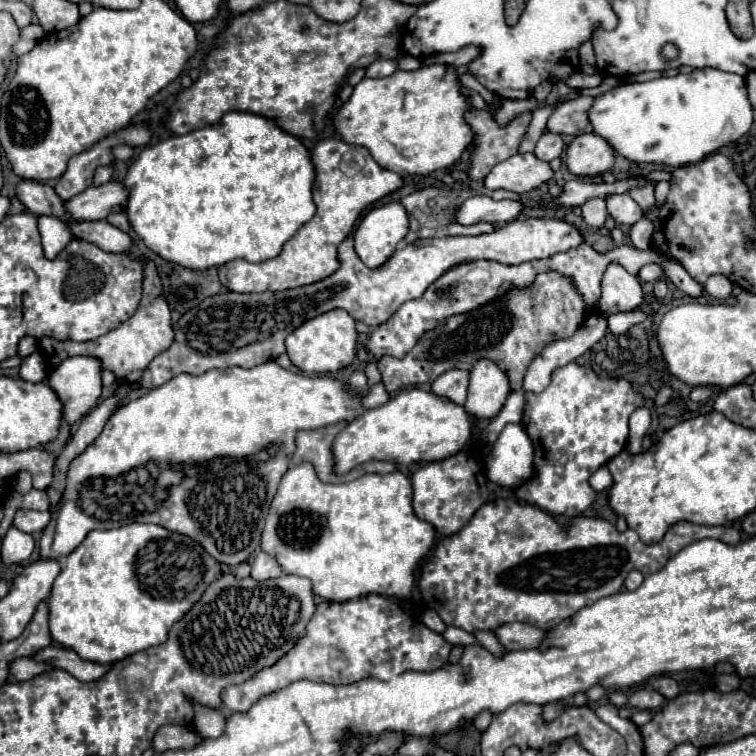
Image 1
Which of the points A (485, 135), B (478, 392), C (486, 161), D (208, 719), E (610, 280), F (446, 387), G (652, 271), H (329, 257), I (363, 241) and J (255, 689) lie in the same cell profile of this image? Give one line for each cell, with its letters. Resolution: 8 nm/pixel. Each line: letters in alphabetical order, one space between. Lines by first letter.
A C
B
D
E
F
G
H
I
J

